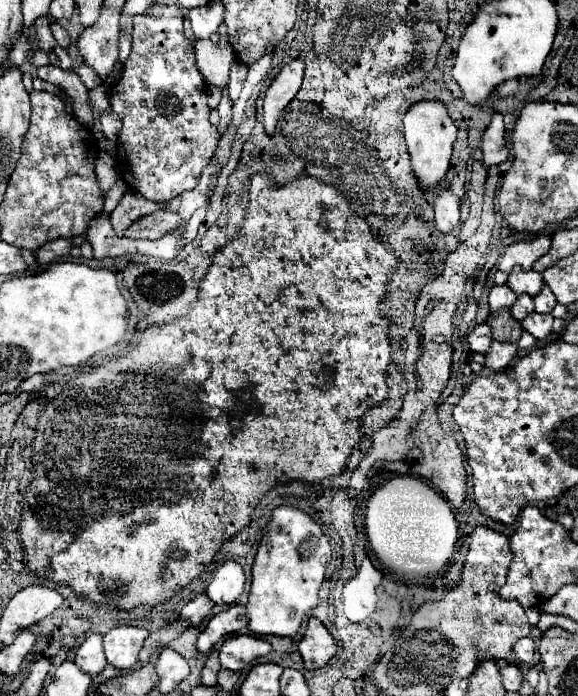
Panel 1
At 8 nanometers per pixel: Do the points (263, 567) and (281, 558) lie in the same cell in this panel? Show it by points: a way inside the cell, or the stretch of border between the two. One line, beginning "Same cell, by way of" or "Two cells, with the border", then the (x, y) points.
Same cell, by way of (272, 567)

